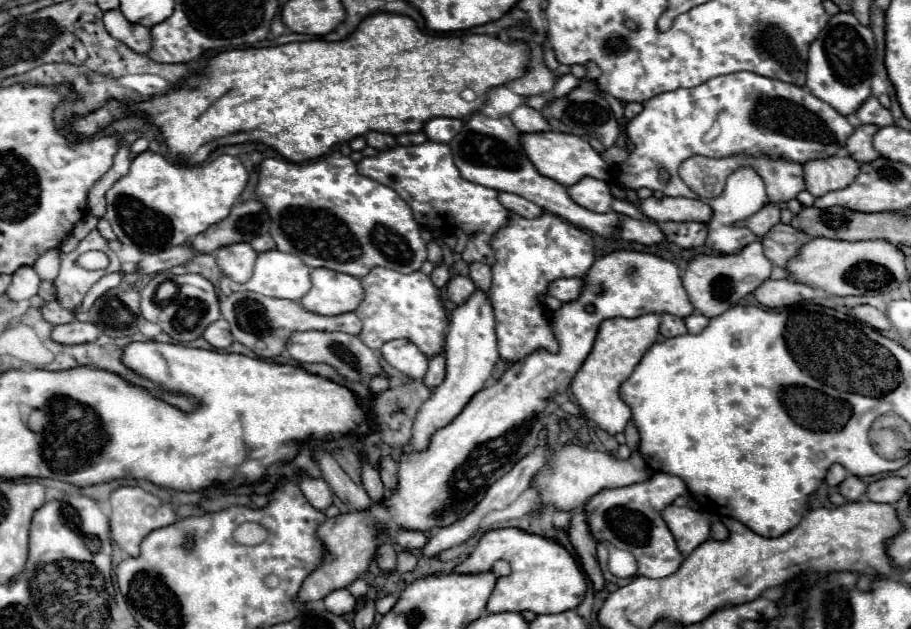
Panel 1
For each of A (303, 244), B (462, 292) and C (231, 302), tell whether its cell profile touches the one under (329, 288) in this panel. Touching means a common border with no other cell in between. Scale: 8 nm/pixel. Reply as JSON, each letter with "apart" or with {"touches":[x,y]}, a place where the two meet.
{"A":{"touches":[327,268]},"B":"apart","C":{"touches":[322,314]}}

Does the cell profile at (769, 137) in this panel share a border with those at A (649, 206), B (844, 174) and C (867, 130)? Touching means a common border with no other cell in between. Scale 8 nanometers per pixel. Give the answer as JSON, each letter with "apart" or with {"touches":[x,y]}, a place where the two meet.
{"A":{"touches":[680,196]},"B":{"touches":[822,157]},"C":{"touches":[847,137]}}

